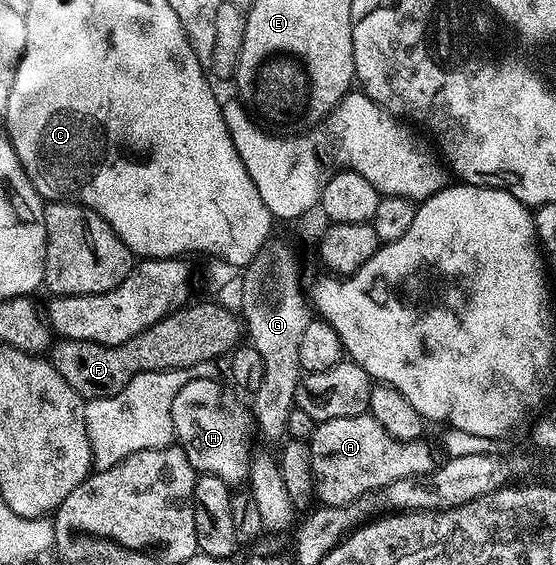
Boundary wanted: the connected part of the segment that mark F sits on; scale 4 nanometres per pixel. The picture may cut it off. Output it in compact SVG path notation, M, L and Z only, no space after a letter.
M219 302L194 304L171 312L154 326L134 334L134 338L118 346L57 339L50 348L54 370L58 370L58 374L70 382L70 386L81 398L89 401L118 394L143 372L169 372L175 368L195 370L207 360L227 357L242 340L242 324L237 313L226 310Z

